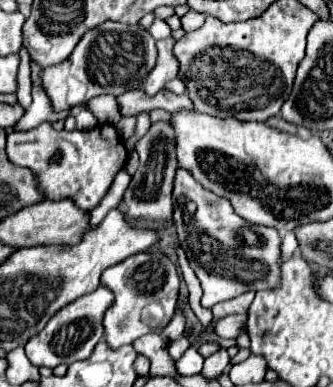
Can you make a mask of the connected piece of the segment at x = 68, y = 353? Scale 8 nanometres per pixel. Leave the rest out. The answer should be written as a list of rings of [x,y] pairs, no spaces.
[[[104,285],[98,287],[92,293],[86,293],[82,297],[78,297],[78,301],[72,301],[70,305],[66,305],[62,309],[62,313],[56,313],[48,325],[42,329],[42,333],[38,333],[34,339],[30,339],[26,343],[26,355],[30,359],[32,365],[36,367],[56,367],[60,363],[74,363],[74,361],[82,361],[86,357],[90,357],[92,349],[96,347],[96,343],[104,337],[104,325],[102,325],[102,317],[104,311],[114,303],[114,295],[110,289],[106,289]]]

